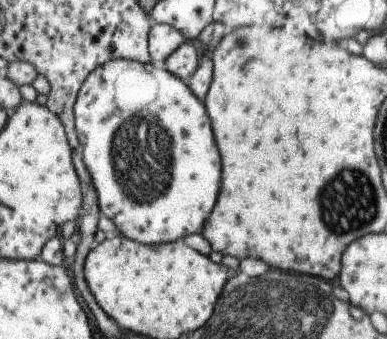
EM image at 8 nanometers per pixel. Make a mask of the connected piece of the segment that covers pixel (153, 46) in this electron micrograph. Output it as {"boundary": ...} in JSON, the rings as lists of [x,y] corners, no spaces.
{"boundary":[[[153,25],[149,37],[149,51],[152,55],[151,62],[163,65],[165,60],[188,40],[182,31],[170,25]]]}

